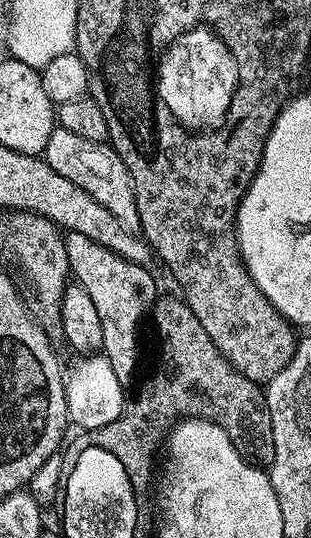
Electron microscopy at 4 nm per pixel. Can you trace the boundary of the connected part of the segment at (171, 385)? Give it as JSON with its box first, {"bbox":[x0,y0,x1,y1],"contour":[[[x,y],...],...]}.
{"bbox":[71,294,272,493],"contour":[[[161,294],[152,304],[150,319],[156,322],[156,335],[160,338],[160,364],[156,372],[145,381],[133,403],[125,402],[124,412],[110,425],[80,433],[72,443],[71,454],[75,456],[91,447],[107,449],[122,461],[122,469],[126,469],[135,491],[144,493],[152,475],[152,458],[159,447],[161,450],[166,432],[185,417],[199,417],[217,423],[245,459],[257,465],[272,464],[272,422],[261,384],[250,381],[226,361],[183,298]]]}

